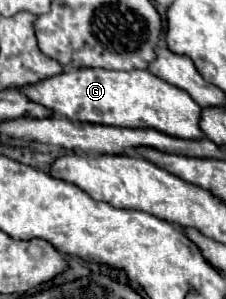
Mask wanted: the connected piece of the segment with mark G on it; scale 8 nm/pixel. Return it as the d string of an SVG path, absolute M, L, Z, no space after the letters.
M75 68L75 70L63 70L61 74L55 74L51 78L45 78L41 82L17 88L23 96L27 96L31 102L45 106L55 116L79 120L79 122L91 122L101 126L119 126L119 128L155 128L159 132L165 132L175 138L201 138L199 134L199 104L185 92L179 90L161 78L155 78L149 70L107 70L107 68Z

